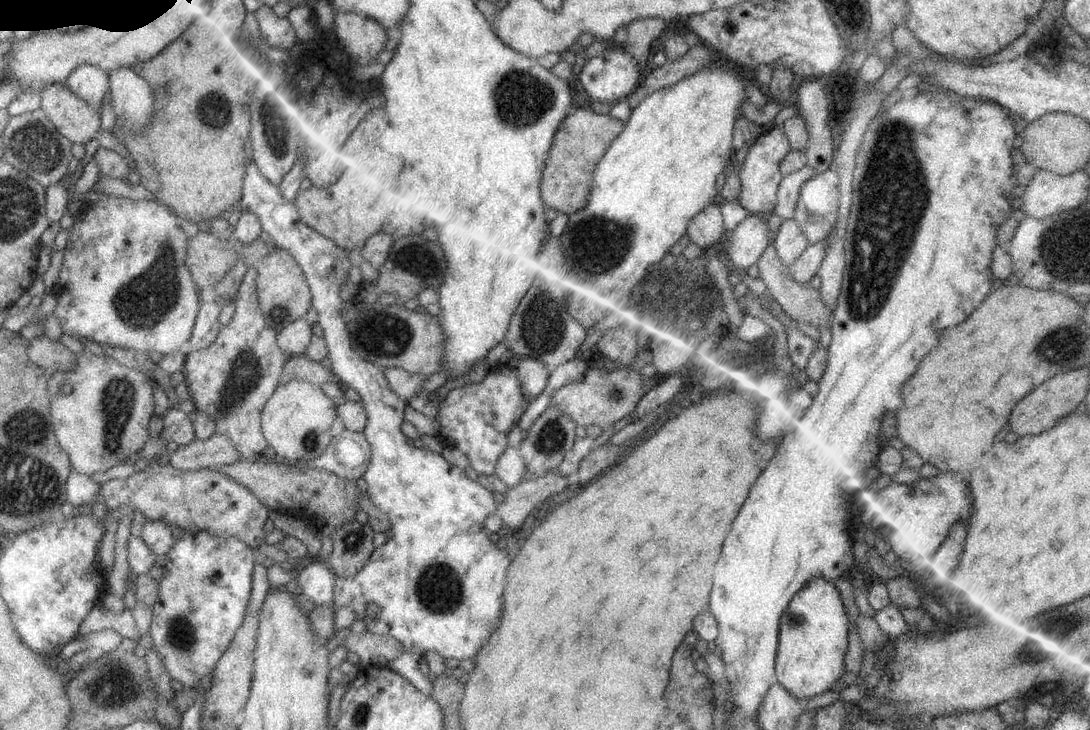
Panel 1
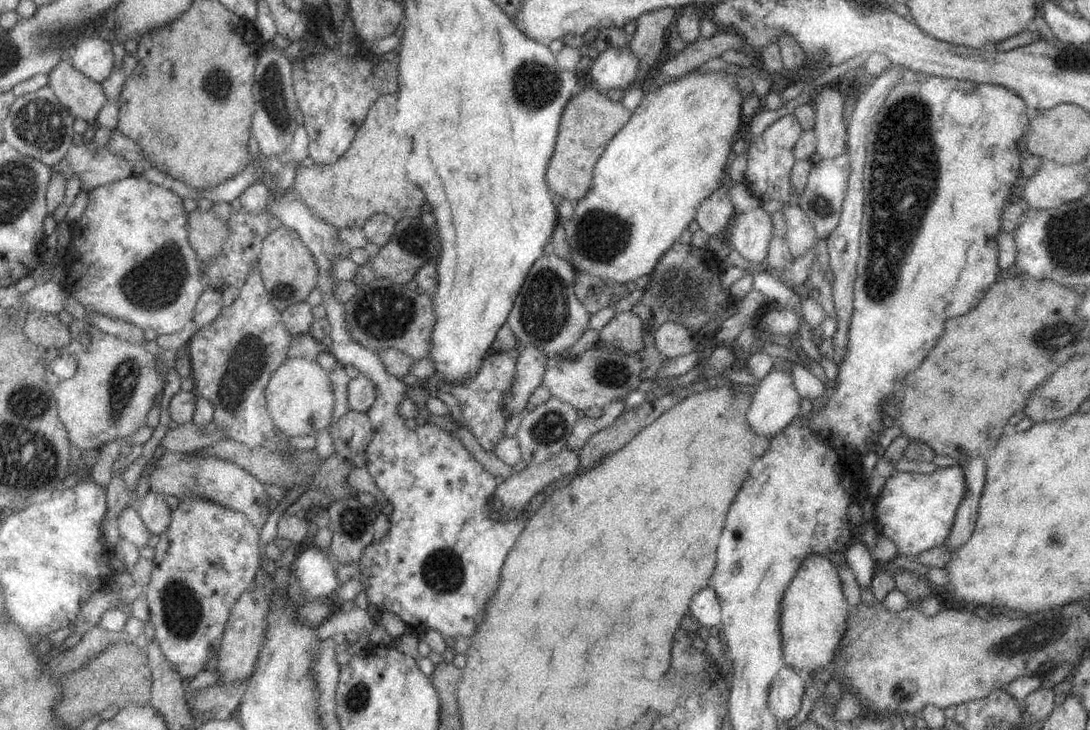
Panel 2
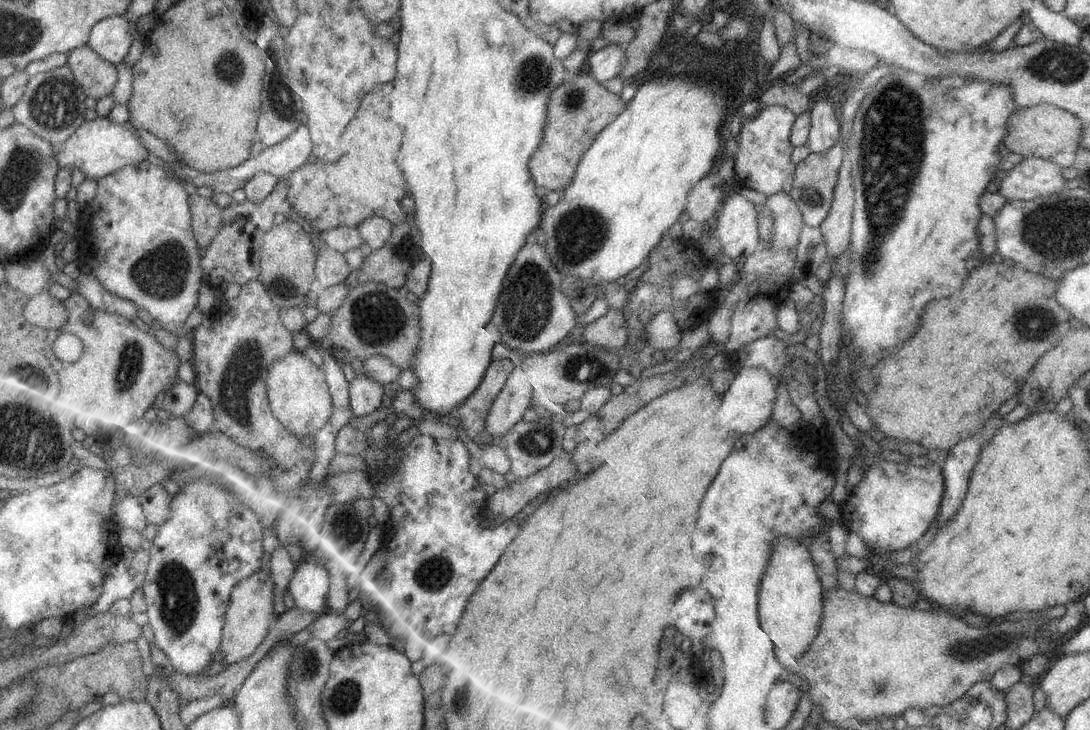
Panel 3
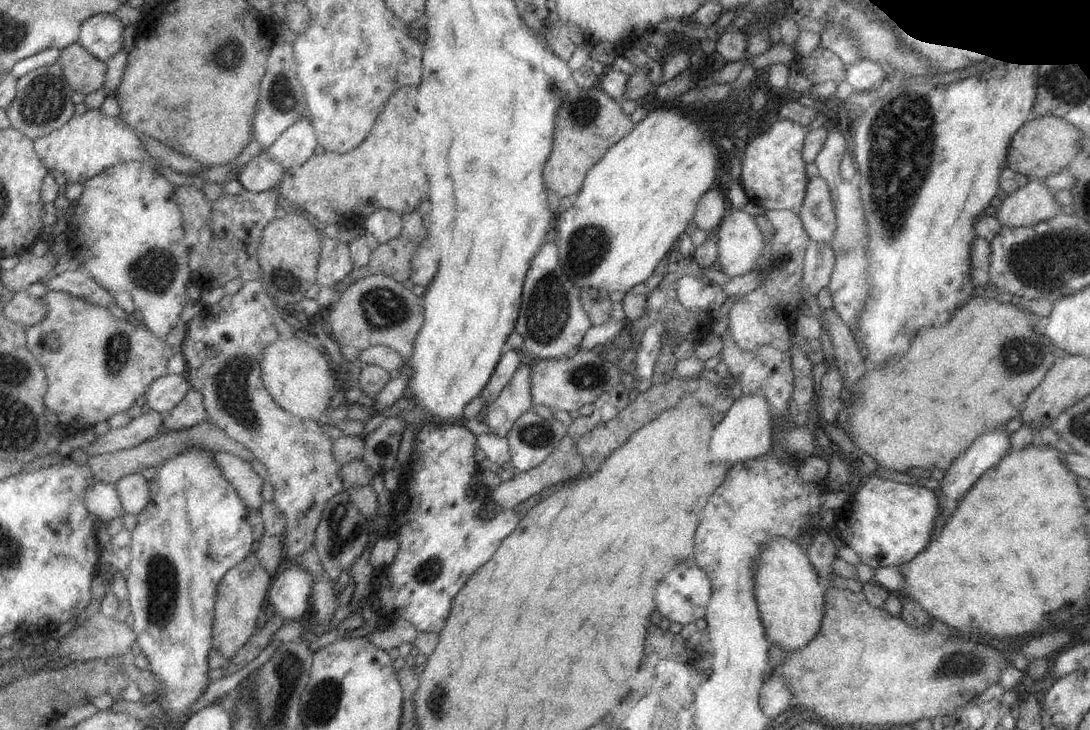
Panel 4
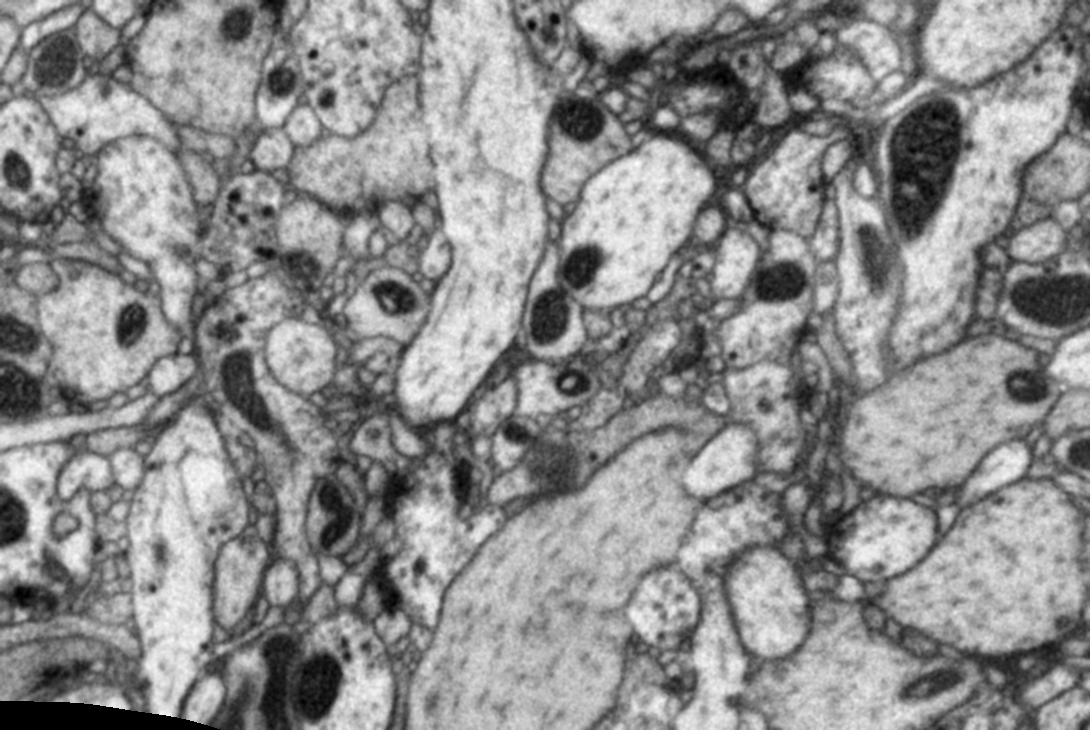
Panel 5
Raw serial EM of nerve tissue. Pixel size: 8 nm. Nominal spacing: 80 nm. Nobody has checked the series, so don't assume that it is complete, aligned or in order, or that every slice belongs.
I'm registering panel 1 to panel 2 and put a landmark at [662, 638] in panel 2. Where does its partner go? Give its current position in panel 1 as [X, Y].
[660, 657]

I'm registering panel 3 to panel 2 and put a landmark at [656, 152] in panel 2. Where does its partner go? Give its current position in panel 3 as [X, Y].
[653, 142]

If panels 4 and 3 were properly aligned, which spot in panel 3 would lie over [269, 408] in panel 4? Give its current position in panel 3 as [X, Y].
[269, 420]

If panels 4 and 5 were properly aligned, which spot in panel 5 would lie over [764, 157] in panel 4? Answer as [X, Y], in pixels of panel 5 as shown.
[775, 176]

